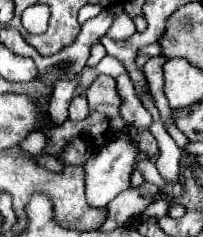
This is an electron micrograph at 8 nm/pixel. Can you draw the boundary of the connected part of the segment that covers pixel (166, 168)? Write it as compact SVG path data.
M151 94L147 96L141 96L141 102L143 106L151 112L153 116L153 126L149 128L153 132L153 136L157 138L159 142L159 164L157 164L157 170L161 172L163 178L167 178L169 182L175 182L179 178L179 158L181 158L181 150L177 148L175 140L167 134L167 130L161 126L161 120L159 120L159 112L155 108L155 102L151 98Z

